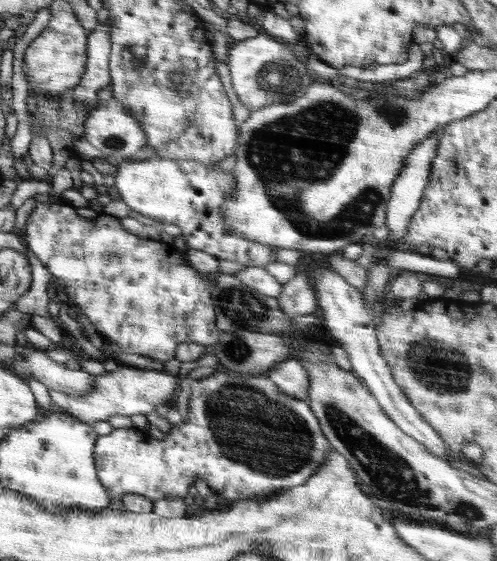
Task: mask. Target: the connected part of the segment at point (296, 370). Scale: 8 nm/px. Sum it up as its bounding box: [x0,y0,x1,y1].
[266,358,310,400]

